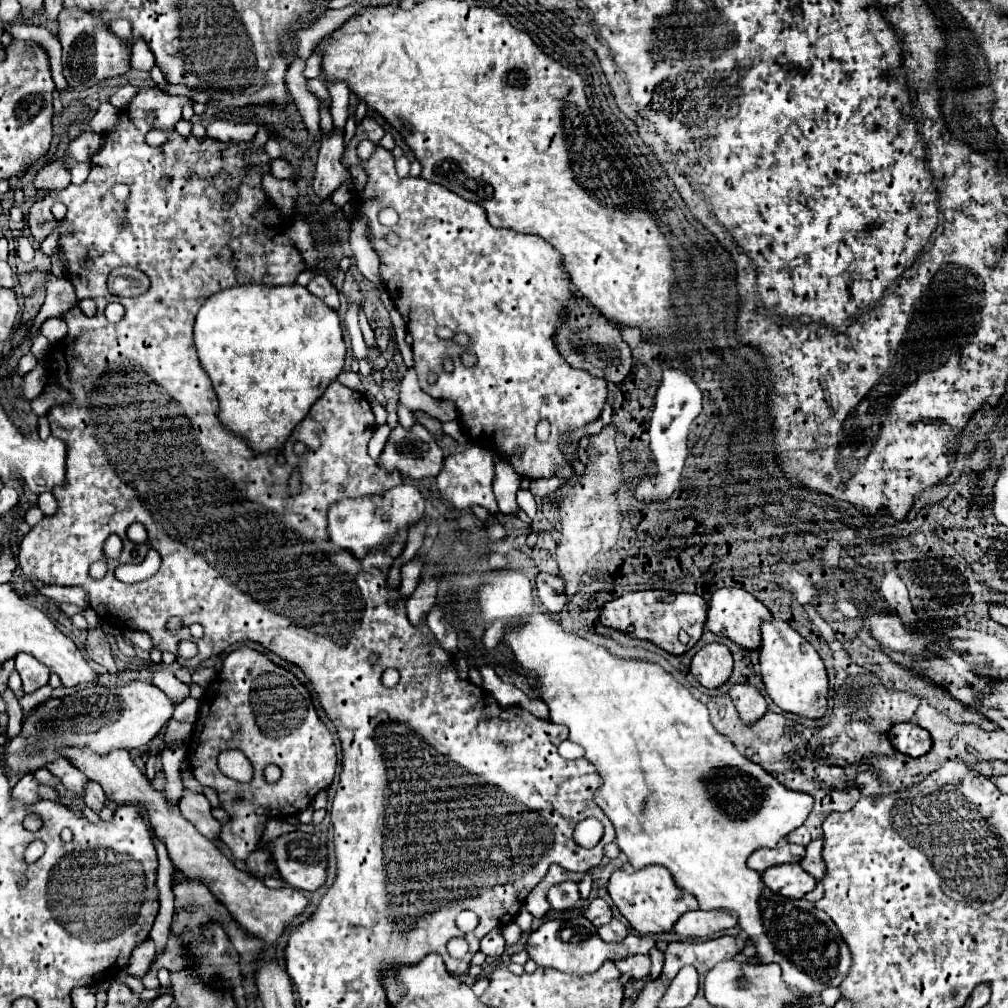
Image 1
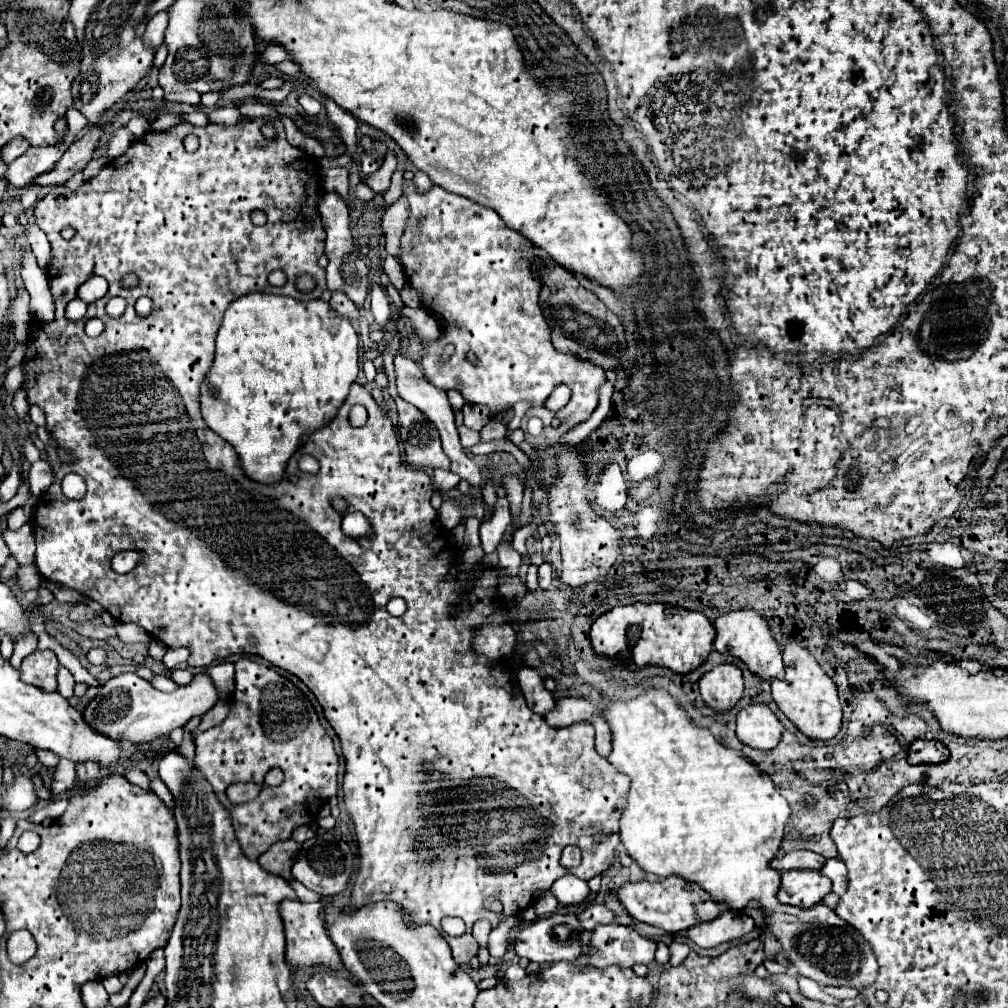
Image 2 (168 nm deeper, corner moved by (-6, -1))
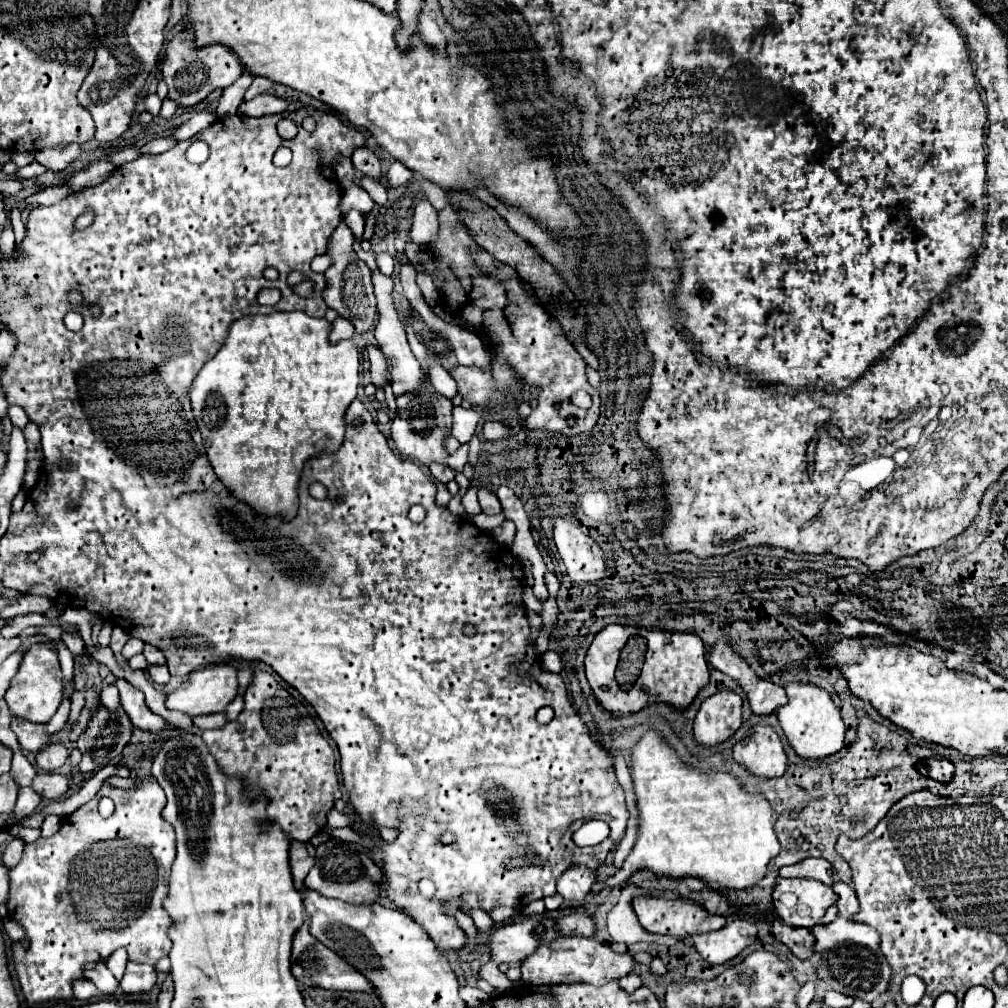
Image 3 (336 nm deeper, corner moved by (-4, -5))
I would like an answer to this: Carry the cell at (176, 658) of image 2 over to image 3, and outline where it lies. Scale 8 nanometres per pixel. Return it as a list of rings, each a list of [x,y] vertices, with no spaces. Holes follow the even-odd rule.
[[[150,665],[148,667],[148,673],[150,673],[152,681],[154,683],[160,683],[160,685],[164,685],[170,679],[170,673],[168,673],[168,667],[166,665]]]

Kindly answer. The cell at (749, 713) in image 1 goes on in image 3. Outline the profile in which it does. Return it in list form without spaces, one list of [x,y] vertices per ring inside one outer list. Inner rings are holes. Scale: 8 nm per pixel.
[[[764,723],[752,727],[752,735],[746,743],[736,743],[734,761],[740,763],[748,773],[764,779],[784,775],[788,767],[780,737]]]

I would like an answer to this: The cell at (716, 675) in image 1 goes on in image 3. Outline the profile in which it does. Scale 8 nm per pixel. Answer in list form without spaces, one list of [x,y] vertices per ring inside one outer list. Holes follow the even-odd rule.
[[[718,691],[708,697],[694,721],[694,741],[714,747],[730,739],[742,725],[742,699],[734,691]]]

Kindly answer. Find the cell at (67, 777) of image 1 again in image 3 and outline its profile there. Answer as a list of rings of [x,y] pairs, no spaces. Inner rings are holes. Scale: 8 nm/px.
[[[48,771],[48,773],[40,773],[34,777],[32,789],[38,795],[64,795],[68,791],[68,781],[64,775],[56,771]]]

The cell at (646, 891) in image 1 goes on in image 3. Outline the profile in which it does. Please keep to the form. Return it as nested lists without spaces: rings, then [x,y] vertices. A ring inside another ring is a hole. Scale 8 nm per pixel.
[[[636,897],[632,901],[634,913],[640,921],[640,925],[648,933],[658,933],[658,935],[674,935],[674,937],[688,937],[694,933],[710,933],[718,931],[726,925],[726,917],[722,915],[710,915],[704,907],[692,901],[682,901],[682,899],[656,899],[656,897]]]

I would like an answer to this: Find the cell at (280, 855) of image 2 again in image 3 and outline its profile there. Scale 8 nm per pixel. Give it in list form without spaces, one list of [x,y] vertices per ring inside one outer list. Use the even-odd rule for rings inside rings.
[[[292,841],[292,845],[290,845],[290,867],[292,867],[294,885],[298,891],[302,891],[304,877],[308,875],[314,859],[316,859],[316,849],[310,843]]]

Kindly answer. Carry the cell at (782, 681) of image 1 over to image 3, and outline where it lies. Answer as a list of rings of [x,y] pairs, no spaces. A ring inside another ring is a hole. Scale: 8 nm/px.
[[[788,683],[786,693],[788,693],[788,705],[778,709],[778,721],[794,753],[810,761],[818,761],[838,753],[844,745],[846,727],[830,695],[824,689],[806,683]]]

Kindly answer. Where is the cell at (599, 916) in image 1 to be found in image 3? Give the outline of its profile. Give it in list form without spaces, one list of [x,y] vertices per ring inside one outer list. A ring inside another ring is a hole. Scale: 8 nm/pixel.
[[[570,913],[556,919],[556,927],[560,927],[560,935],[584,935],[590,937],[594,933],[592,917],[584,913]]]

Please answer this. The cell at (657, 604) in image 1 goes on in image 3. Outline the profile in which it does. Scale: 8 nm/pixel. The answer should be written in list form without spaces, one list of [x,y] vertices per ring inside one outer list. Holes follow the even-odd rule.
[[[608,625],[594,637],[584,663],[586,663],[588,685],[596,701],[600,703],[604,711],[608,711],[614,717],[638,713],[644,707],[654,705],[654,703],[666,703],[666,705],[672,705],[676,711],[684,711],[692,705],[698,691],[704,689],[710,679],[708,663],[704,657],[704,643],[694,633],[670,633],[670,631],[656,631],[656,629]],[[636,635],[642,635],[648,641],[646,661],[644,661],[644,669],[638,681],[634,683],[634,687],[630,691],[622,691],[620,687],[616,687],[614,671],[620,659],[620,651],[626,647],[628,639]]]

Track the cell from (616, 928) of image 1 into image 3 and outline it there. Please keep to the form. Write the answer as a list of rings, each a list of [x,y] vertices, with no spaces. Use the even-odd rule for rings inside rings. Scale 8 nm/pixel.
[[[560,937],[556,943],[540,945],[528,959],[522,963],[522,981],[528,985],[556,985],[556,983],[572,983],[582,981],[590,985],[604,985],[612,979],[620,979],[628,975],[634,967],[630,955],[618,955],[608,945],[598,943],[592,937]]]

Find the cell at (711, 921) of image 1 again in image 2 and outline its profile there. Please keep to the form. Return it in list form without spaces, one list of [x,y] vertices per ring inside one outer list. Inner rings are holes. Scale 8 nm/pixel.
[[[724,911],[718,919],[710,921],[710,923],[700,923],[694,925],[690,931],[686,931],[686,935],[700,947],[710,949],[716,947],[724,941],[732,941],[732,939],[740,939],[742,935],[750,933],[754,929],[754,919],[744,915],[744,913],[732,913],[732,911]]]

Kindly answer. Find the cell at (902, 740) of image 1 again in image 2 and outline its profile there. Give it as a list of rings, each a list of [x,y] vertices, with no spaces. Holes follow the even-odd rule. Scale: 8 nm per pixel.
[[[916,739],[908,747],[908,763],[942,763],[948,759],[948,749],[936,739]]]

